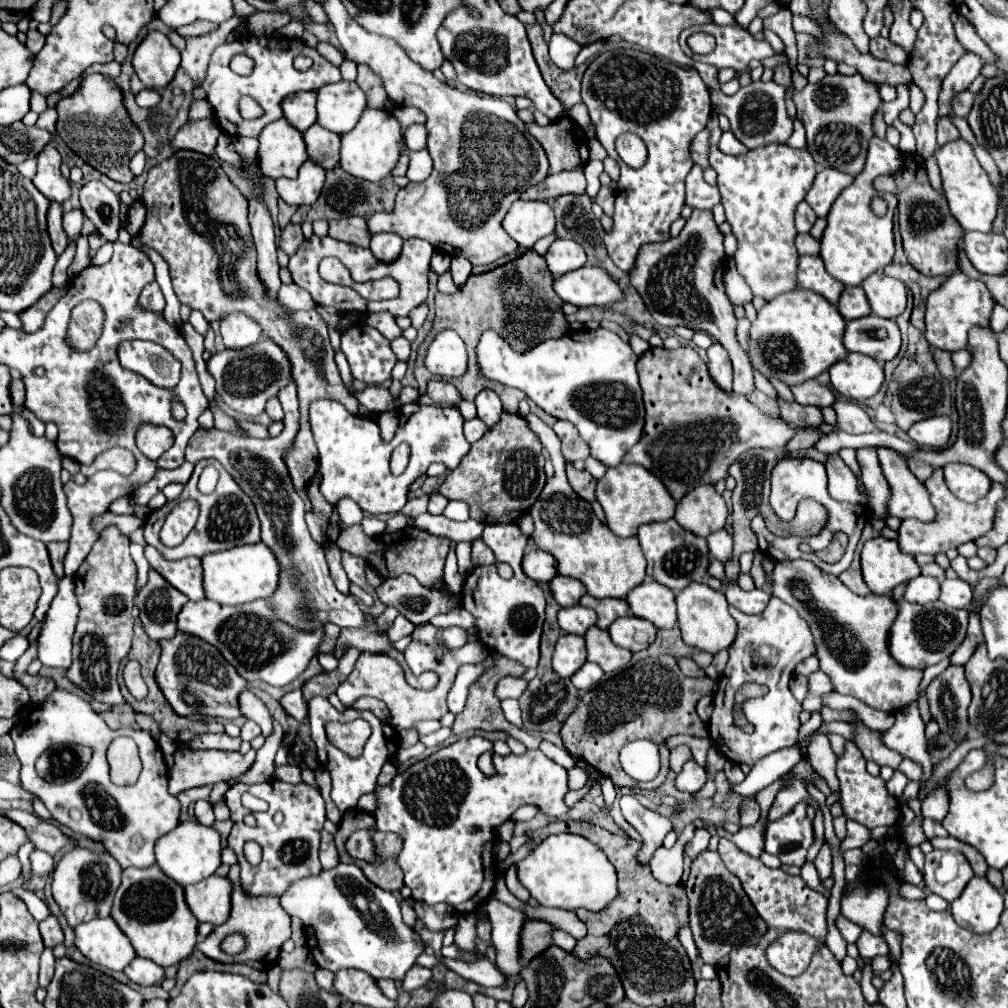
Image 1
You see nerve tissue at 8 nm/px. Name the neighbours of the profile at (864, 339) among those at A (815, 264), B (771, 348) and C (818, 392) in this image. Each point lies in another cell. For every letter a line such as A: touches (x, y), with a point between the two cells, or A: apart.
A: apart
B: touches (843, 337)
C: apart

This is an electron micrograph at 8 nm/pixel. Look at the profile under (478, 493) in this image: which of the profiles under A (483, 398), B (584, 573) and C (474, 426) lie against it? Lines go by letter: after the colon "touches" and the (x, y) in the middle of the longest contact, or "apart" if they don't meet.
A: touches (497, 421)
B: touches (534, 433)
C: touches (481, 437)

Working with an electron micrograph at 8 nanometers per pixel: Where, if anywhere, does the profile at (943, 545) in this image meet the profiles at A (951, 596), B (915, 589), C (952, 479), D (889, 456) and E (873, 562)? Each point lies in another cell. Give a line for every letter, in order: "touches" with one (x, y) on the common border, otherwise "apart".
A: apart
B: apart
C: touches (958, 497)
D: touches (931, 504)
E: touches (903, 551)

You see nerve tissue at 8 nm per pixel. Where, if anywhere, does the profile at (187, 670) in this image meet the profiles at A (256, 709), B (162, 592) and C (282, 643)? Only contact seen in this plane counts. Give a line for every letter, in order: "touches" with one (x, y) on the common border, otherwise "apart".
A: touches (239, 705)
B: touches (168, 638)
C: touches (218, 651)

